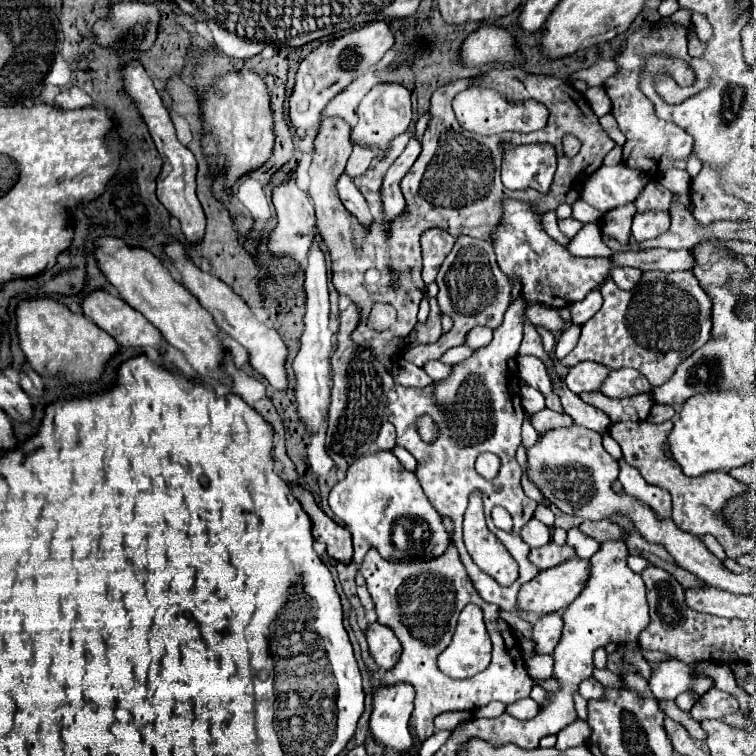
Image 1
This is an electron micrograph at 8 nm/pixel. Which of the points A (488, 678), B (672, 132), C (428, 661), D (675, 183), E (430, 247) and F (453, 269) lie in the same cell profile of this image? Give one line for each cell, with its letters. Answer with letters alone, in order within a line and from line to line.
A C
B
D
E
F

